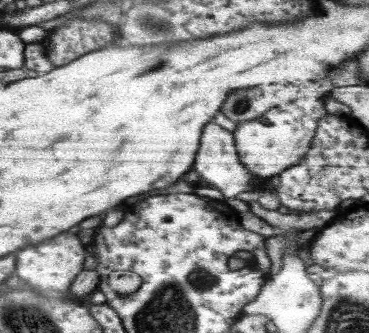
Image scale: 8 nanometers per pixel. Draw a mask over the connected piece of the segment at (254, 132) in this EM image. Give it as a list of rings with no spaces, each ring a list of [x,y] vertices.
[[[298,99],[290,103],[290,111],[274,107],[264,113],[264,117],[240,122],[232,132],[240,163],[258,179],[280,175],[306,156],[314,140],[318,122],[326,115],[322,99]]]

